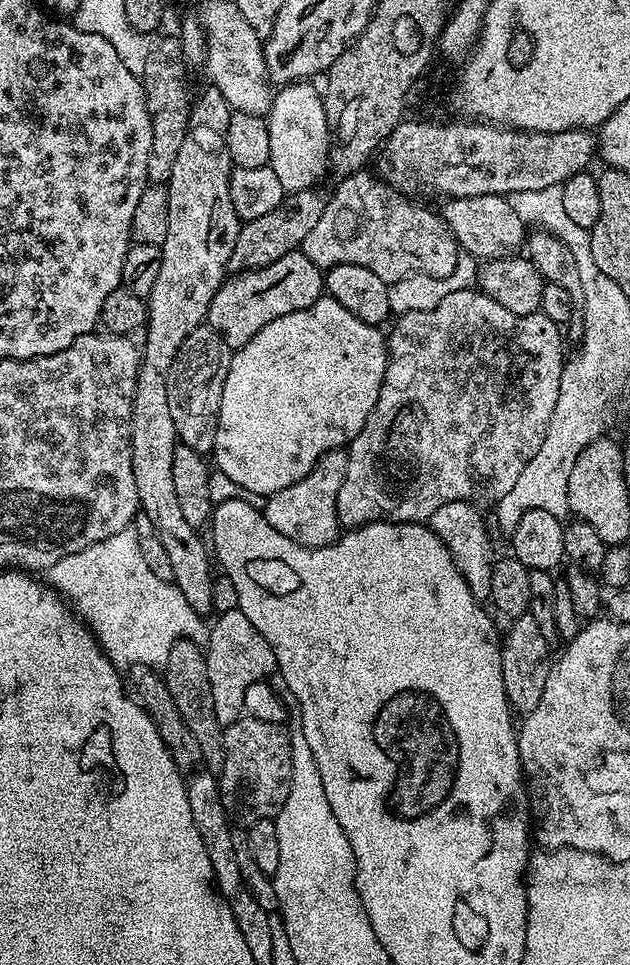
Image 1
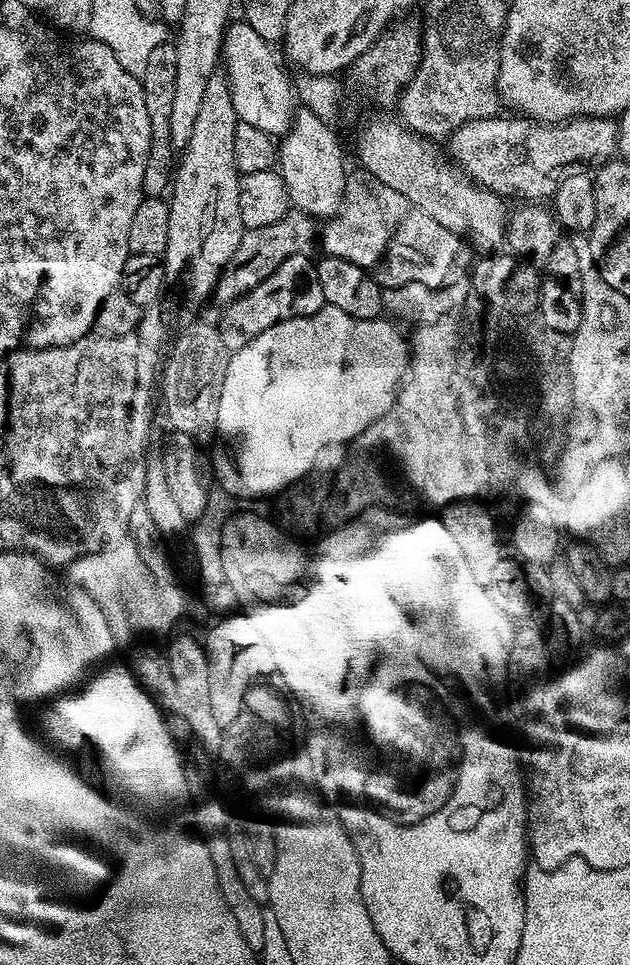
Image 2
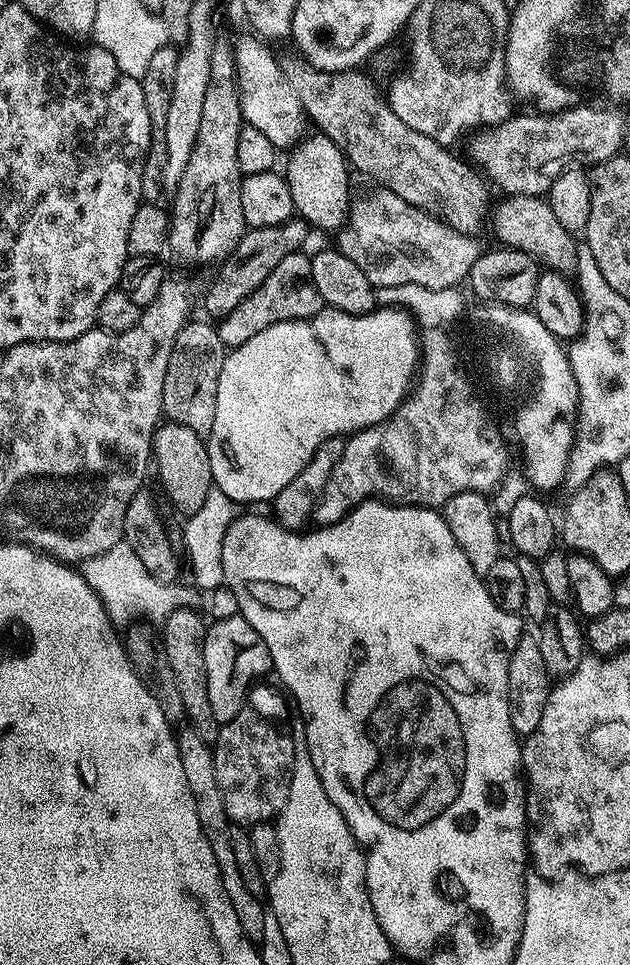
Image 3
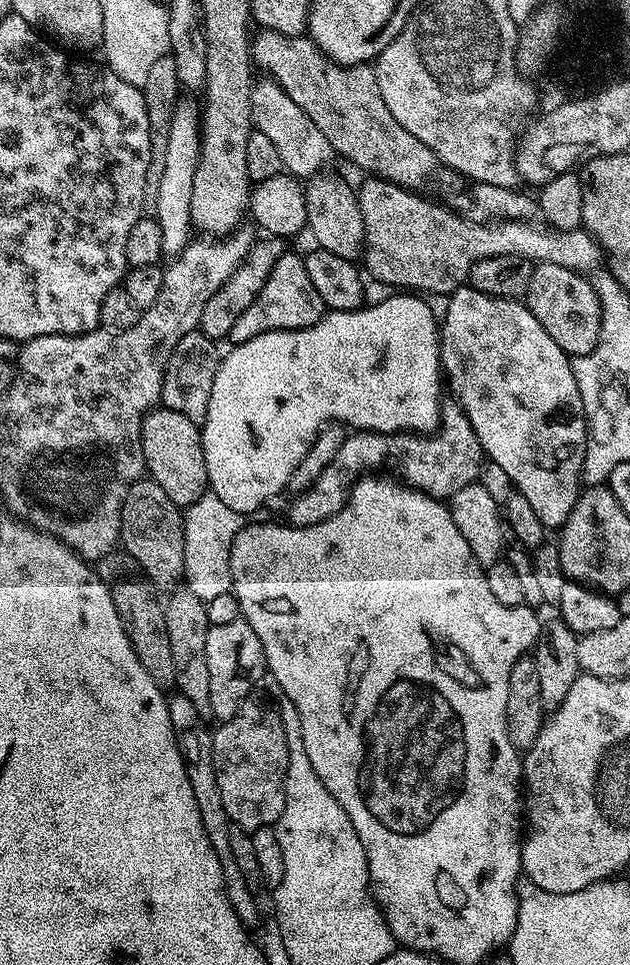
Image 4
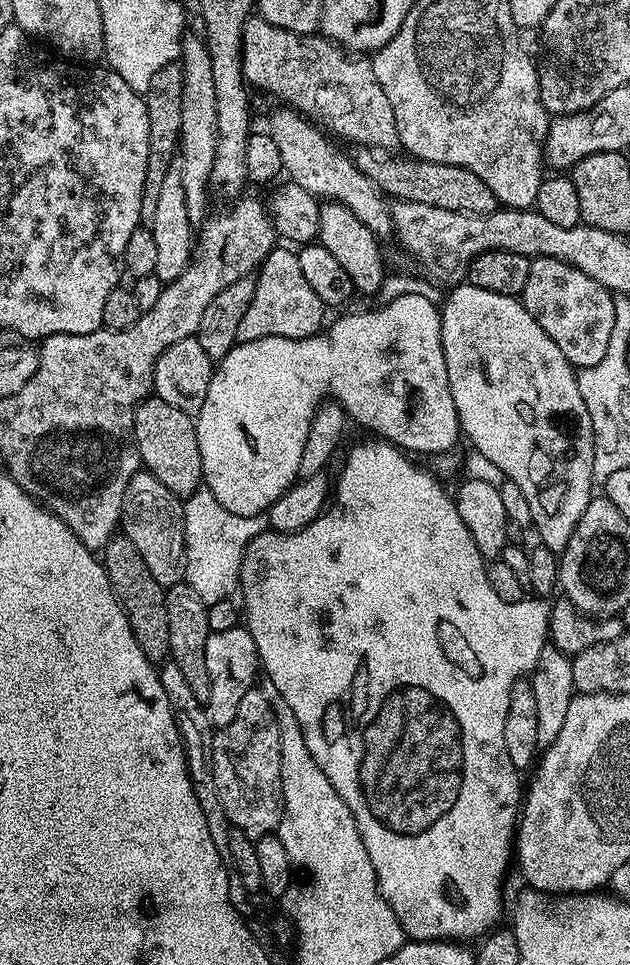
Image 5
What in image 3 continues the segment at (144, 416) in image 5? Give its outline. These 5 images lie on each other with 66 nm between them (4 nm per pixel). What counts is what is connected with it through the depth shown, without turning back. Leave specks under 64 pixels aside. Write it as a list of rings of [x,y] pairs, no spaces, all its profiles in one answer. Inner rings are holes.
[[[161,423],[152,436],[151,463],[154,465],[154,476],[160,479],[169,502],[181,512],[181,517],[194,515],[202,507],[202,502],[206,502],[206,494],[210,494],[214,487],[205,437],[194,434],[190,426]]]

